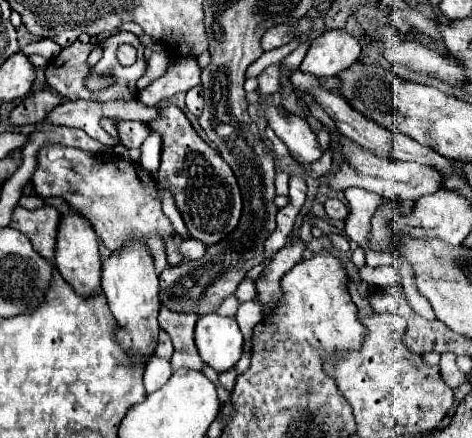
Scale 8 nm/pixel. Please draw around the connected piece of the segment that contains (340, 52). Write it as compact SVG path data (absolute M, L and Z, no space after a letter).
M327 30L311 42L299 68L319 78L335 76L357 62L359 54L361 46L355 36L345 30Z

